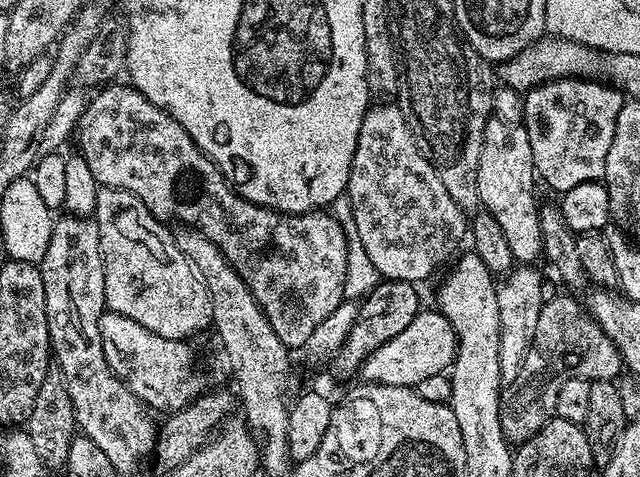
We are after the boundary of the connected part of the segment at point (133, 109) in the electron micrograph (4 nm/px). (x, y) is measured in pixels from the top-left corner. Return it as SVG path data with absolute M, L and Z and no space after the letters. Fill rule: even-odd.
M112 82L107 86L101 87L95 93L97 96L93 100L91 97L85 103L84 113L80 115L79 125L74 133L74 140L80 143L81 149L79 148L79 151L83 155L86 166L90 166L90 174L94 174L97 185L106 188L121 188L127 192L133 192L152 211L153 216L157 218L173 216L174 219L180 220L176 222L179 222L183 227L193 228L202 234L206 234L206 238L210 238L210 242L214 242L214 246L218 246L218 250L222 250L222 254L230 262L230 266L234 266L234 270L238 270L242 282L246 282L246 286L250 286L250 294L254 294L258 306L262 306L262 310L266 314L270 326L274 326L274 334L278 334L278 338L282 338L282 342L288 349L303 349L307 345L310 334L314 334L314 330L318 330L318 325L322 323L322 318L326 318L326 314L330 314L338 307L341 300L345 299L344 283L348 277L349 238L349 233L346 231L345 225L341 224L335 215L328 210L301 212L299 214L275 212L273 208L263 208L254 202L243 200L240 193L220 173L220 167L196 145L194 138L190 138L190 134L186 134L183 126L170 113L162 111L158 106L154 106L154 102L150 102L150 98L146 98L137 88L133 88L131 83L120 83Z

